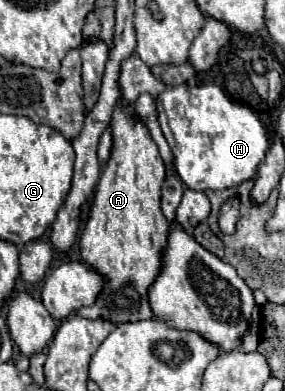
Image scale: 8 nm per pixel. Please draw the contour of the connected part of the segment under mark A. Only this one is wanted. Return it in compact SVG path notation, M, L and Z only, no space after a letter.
M116 107L110 125L114 133L114 149L100 173L92 209L80 235L80 257L104 277L104 287L96 297L96 303L81 307L78 315L118 325L154 317L146 293L162 271L162 255L170 223L160 211L160 189L166 177L166 167L148 127L132 115L130 107Z

